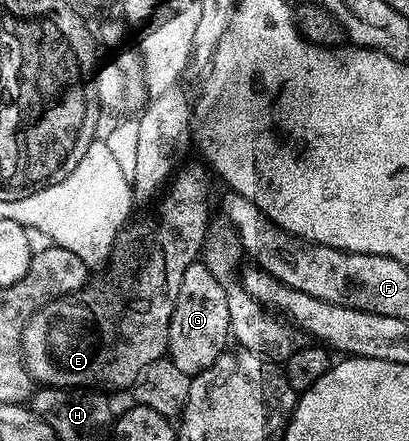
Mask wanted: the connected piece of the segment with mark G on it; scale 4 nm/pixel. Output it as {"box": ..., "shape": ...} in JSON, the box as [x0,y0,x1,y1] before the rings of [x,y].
{"box":[167,261,231,377],"shape":[[[203,261],[188,265],[180,282],[179,295],[171,313],[167,358],[191,377],[215,365],[218,357],[230,346],[231,313],[229,291],[225,285],[215,277],[213,267]]]}

